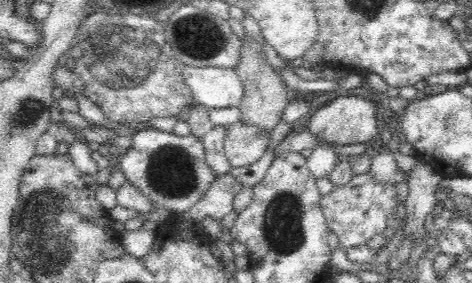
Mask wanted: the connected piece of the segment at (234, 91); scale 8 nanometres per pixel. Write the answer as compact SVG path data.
M185 65L182 75L185 83L190 87L193 94L193 101L208 108L236 108L242 101L242 81L236 70L206 67L198 68Z

